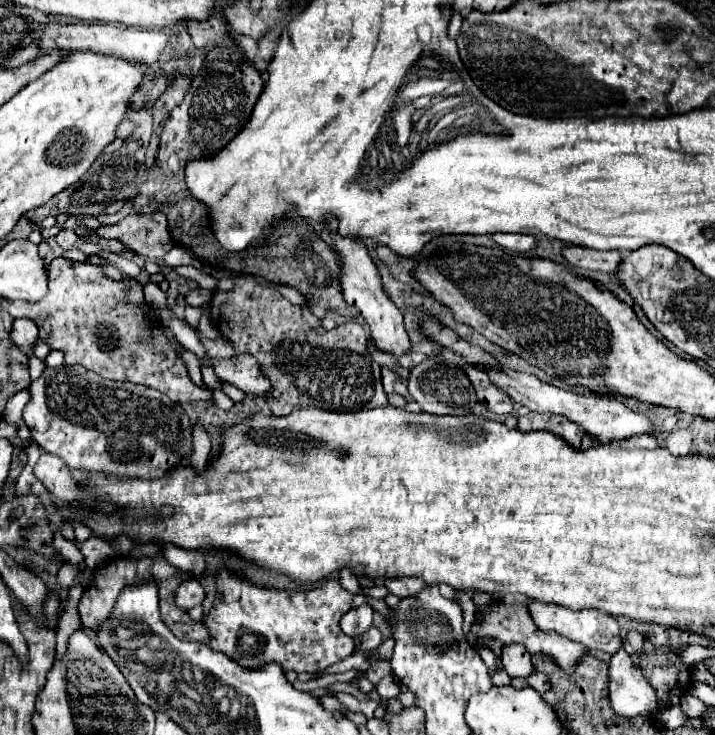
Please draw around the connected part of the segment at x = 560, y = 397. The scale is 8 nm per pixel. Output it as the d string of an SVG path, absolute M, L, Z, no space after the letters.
M482 367L482 371L488 371L488 377L492 379L492 383L502 389L516 405L524 405L530 411L536 413L554 413L554 415L564 415L570 421L580 423L588 435L596 437L602 443L610 443L610 441L622 441L628 439L630 435L640 435L640 433L650 433L652 431L652 421L642 415L642 413L634 413L630 411L624 403L620 403L618 399L610 399L610 397L594 397L594 395L578 395L572 391L564 391L560 387L542 383L538 377L522 373L522 371L512 371L512 369L500 369L500 367Z

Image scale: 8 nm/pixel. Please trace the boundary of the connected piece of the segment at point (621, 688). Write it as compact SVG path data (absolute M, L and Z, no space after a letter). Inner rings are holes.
M622 647L612 655L608 667L608 691L614 711L628 719L636 715L650 717L658 699L634 657Z

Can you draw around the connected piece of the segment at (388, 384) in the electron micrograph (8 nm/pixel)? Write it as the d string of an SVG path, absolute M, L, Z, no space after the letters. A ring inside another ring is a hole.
M382 367L382 385L384 385L384 391L386 393L400 393L404 395L408 401L412 401L410 393L406 391L406 379L402 379L398 373Z

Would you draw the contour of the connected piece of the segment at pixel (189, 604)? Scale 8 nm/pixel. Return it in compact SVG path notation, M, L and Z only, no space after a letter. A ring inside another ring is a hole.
M198 579L184 581L176 591L176 605L180 609L192 609L194 605L200 605L204 601L204 589Z

